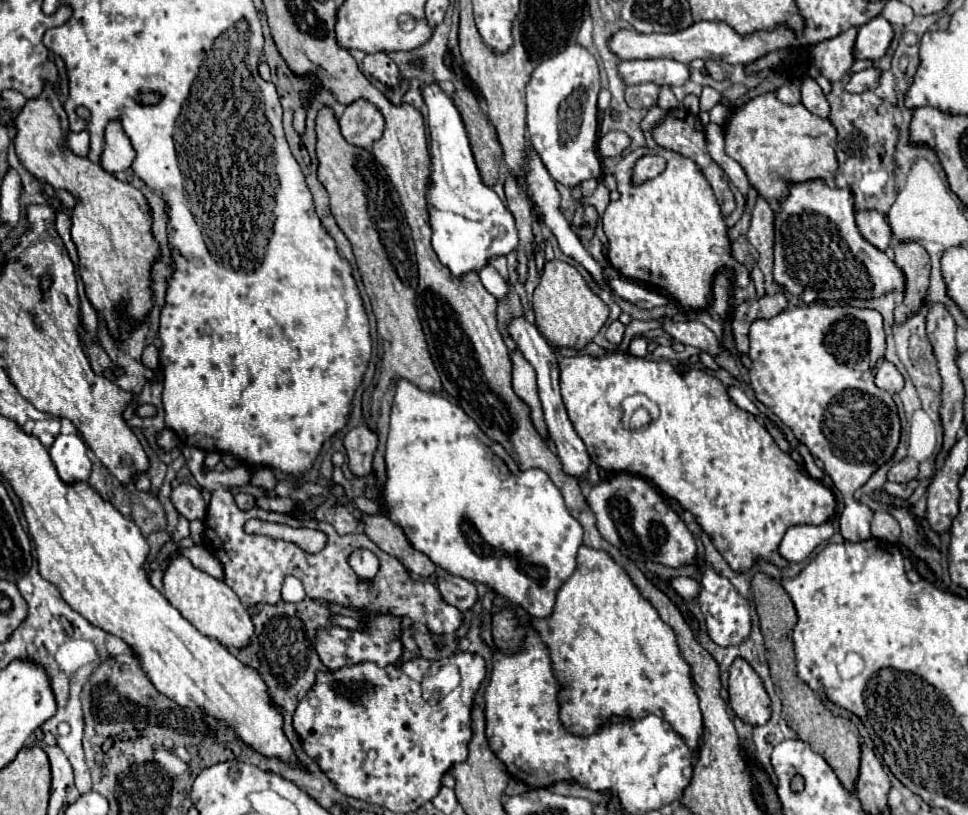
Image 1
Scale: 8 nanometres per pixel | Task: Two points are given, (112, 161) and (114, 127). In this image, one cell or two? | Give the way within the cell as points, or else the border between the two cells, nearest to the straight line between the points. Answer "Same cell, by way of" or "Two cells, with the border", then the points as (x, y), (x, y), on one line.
Same cell, by way of (114, 157)

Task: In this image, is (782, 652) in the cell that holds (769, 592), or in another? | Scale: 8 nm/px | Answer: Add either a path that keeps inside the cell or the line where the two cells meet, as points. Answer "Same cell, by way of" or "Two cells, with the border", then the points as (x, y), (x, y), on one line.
Same cell, by way of (776, 622)

